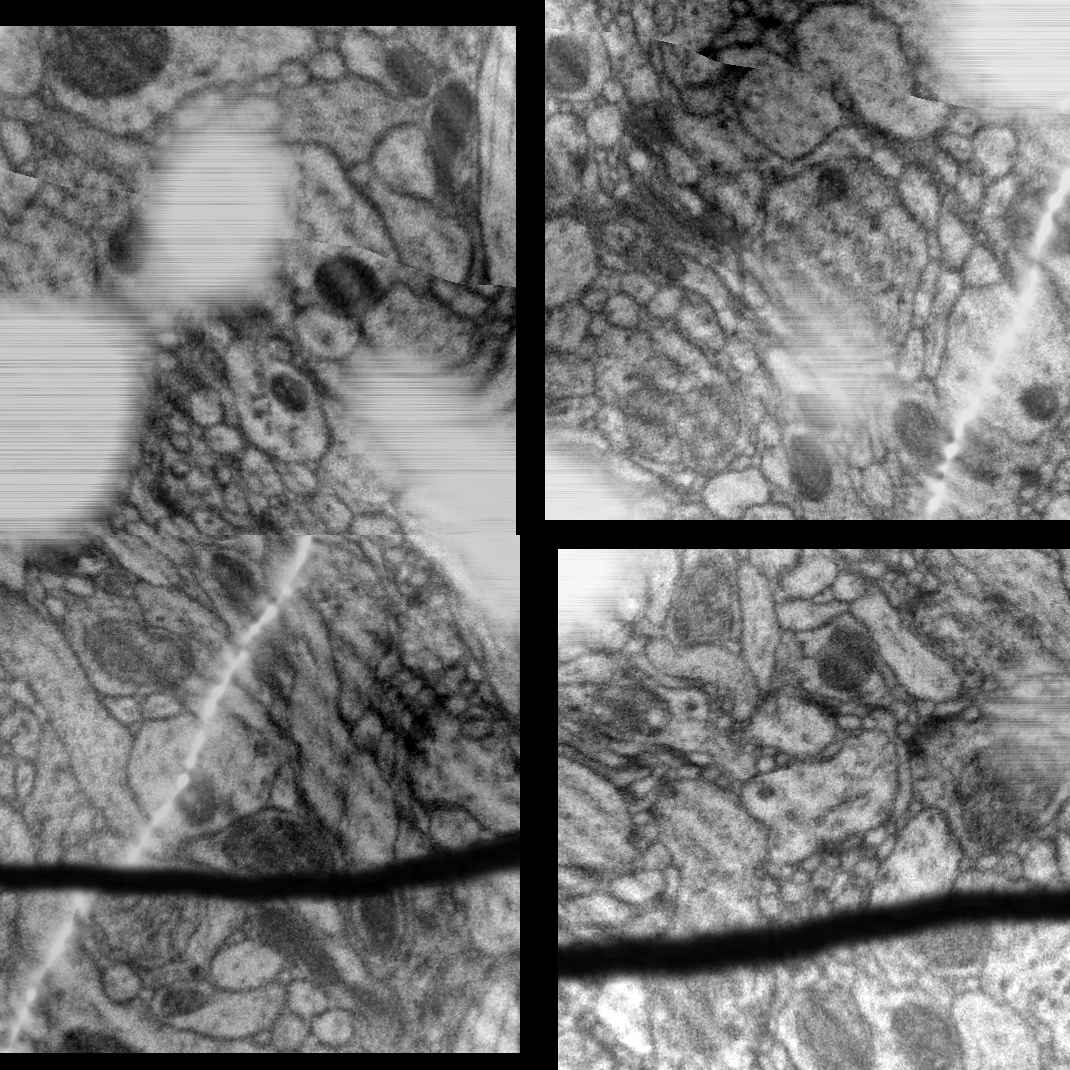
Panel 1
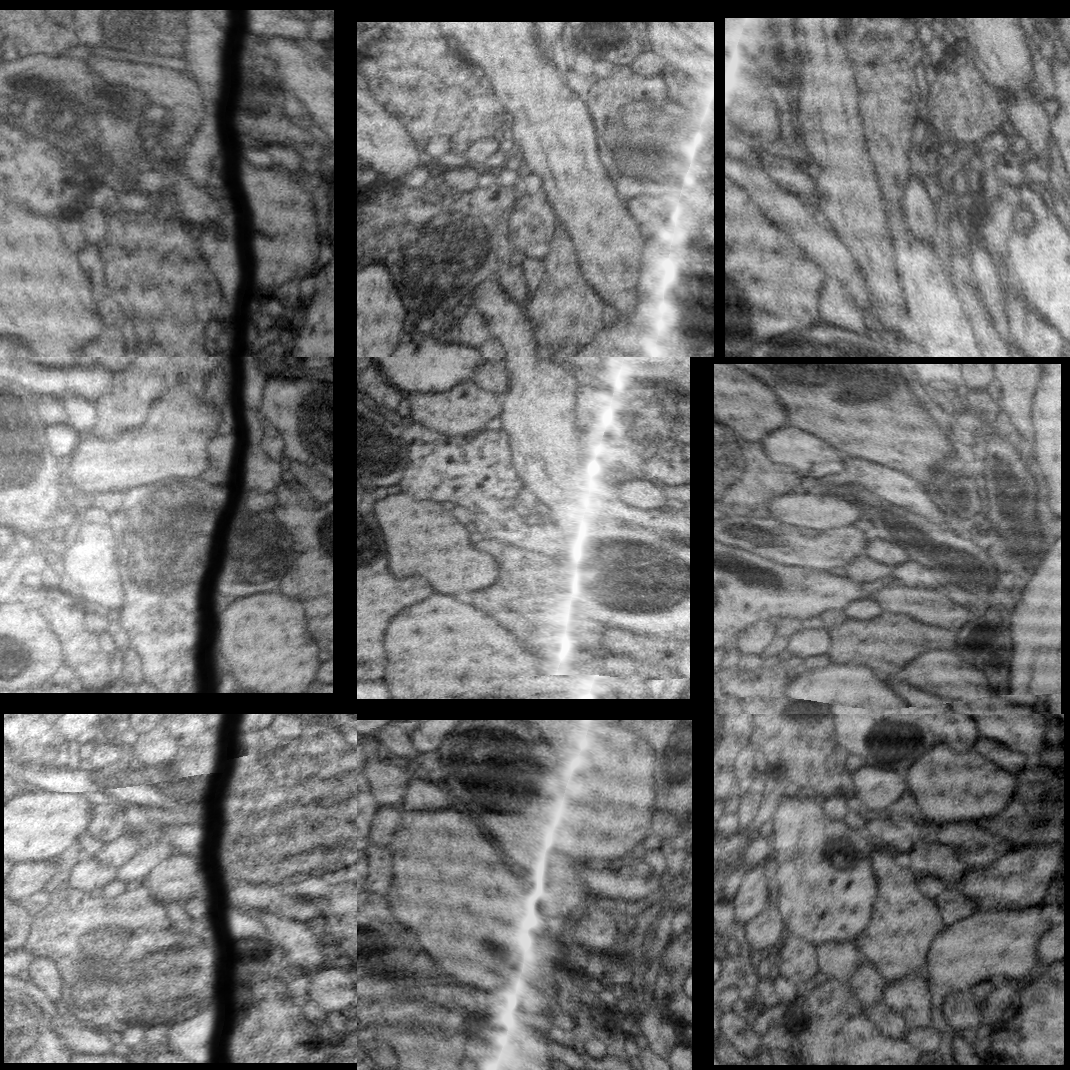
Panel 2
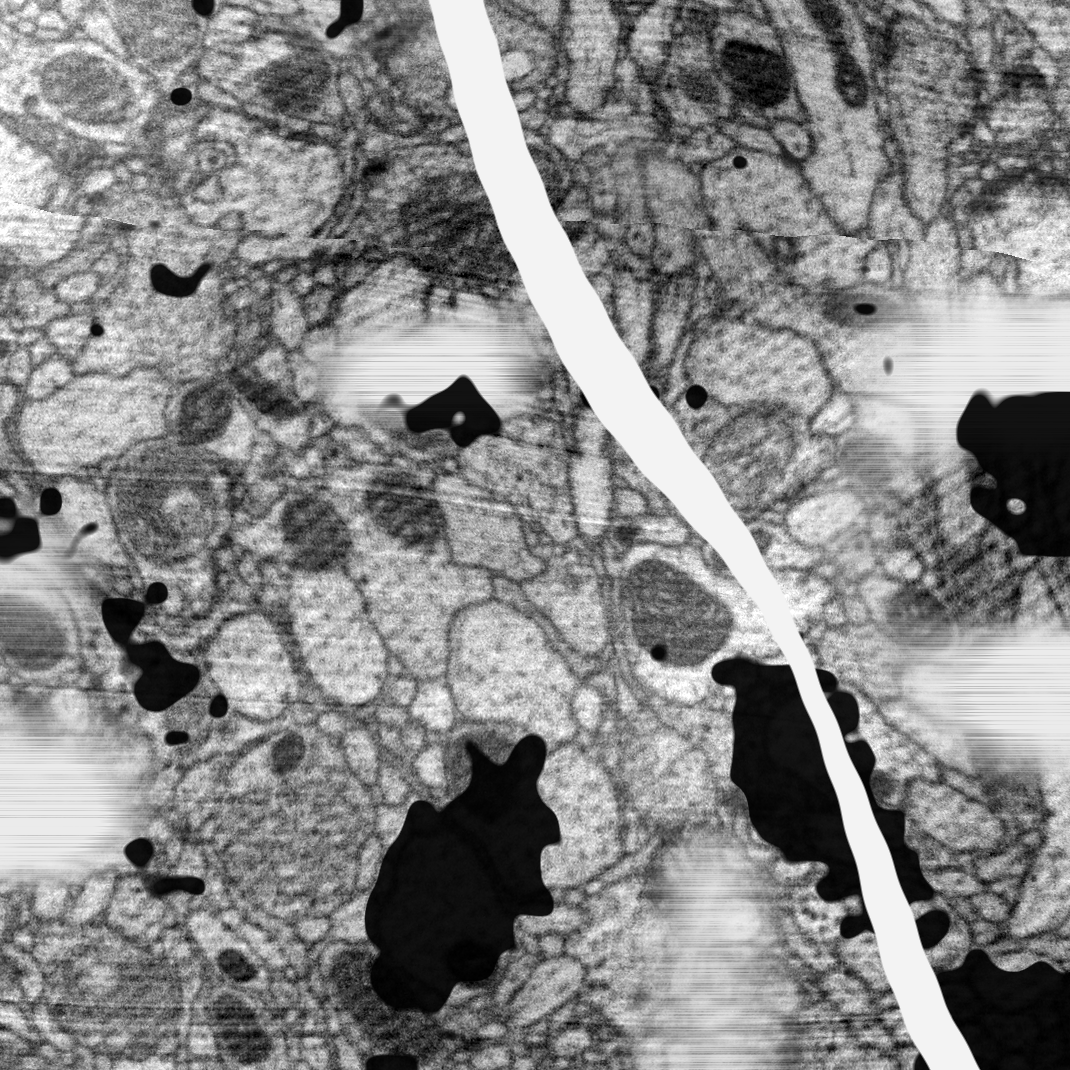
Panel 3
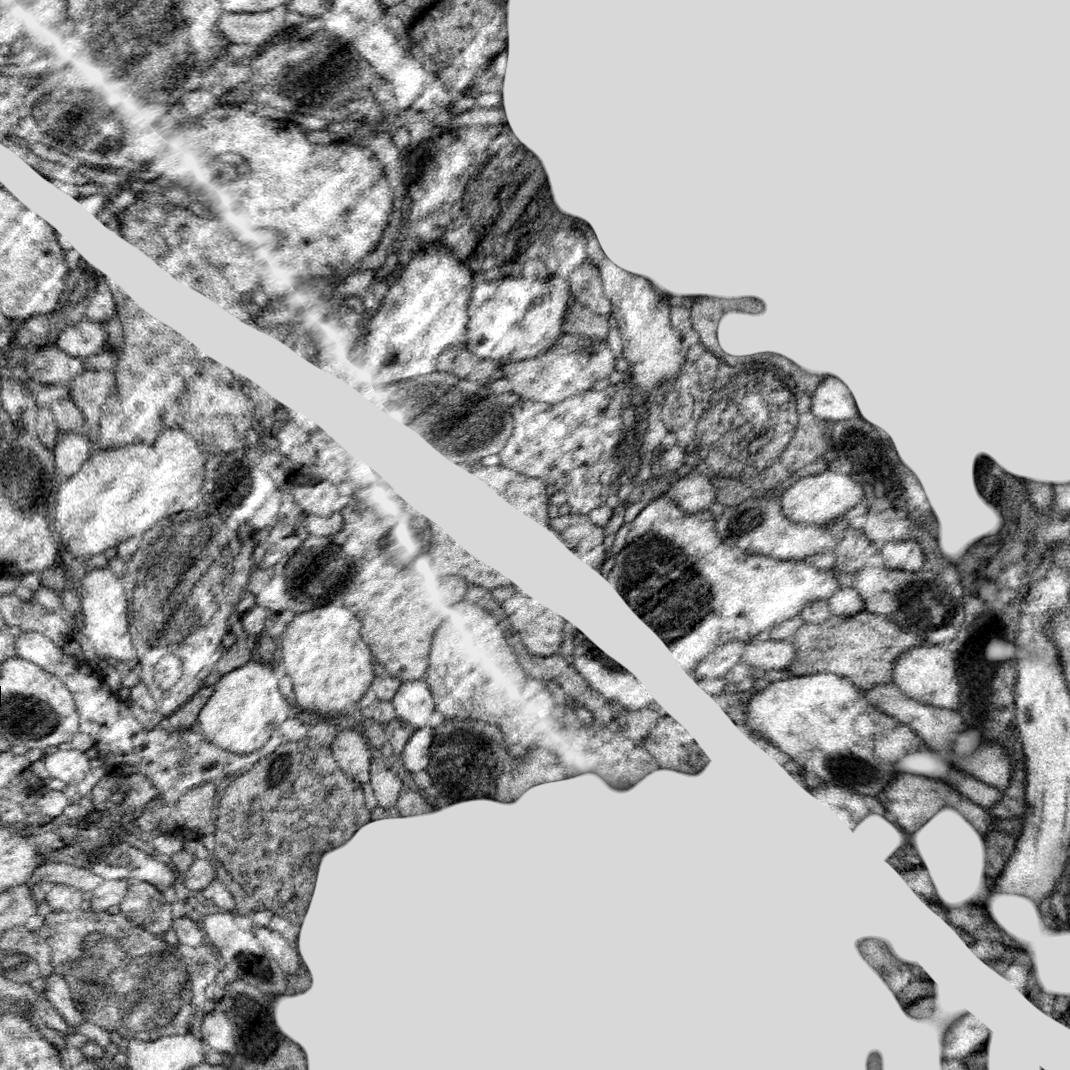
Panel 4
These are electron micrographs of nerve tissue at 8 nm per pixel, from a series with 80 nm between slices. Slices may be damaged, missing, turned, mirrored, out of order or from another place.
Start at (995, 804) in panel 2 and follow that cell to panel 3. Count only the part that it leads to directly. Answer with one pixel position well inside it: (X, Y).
(946, 815)

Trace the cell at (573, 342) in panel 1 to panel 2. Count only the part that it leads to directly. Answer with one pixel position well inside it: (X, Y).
(27, 879)

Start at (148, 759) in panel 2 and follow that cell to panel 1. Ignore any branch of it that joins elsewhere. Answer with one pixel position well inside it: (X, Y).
(680, 168)

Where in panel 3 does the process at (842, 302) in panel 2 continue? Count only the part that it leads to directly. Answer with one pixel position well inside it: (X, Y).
(878, 271)

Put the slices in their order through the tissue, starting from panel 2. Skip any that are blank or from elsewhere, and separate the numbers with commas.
2, 1, 4, 3

